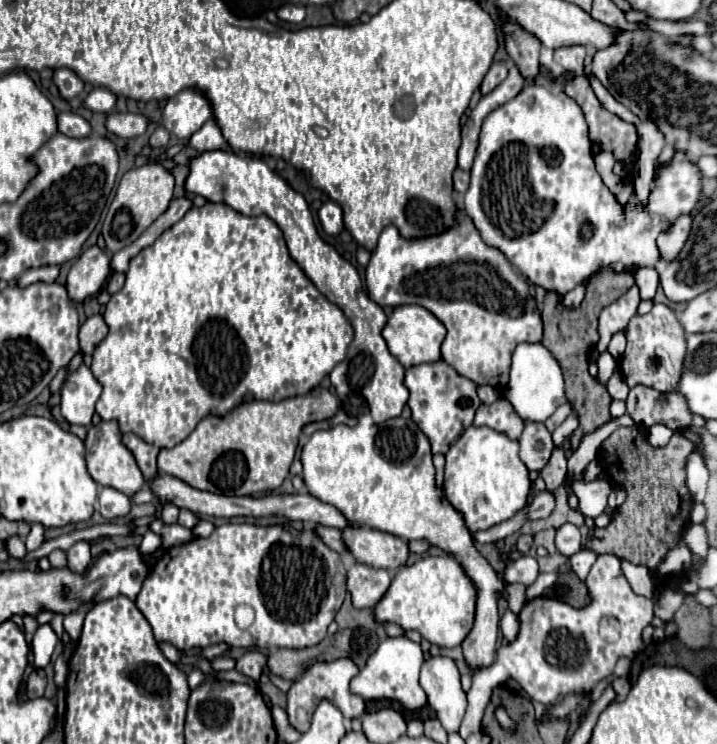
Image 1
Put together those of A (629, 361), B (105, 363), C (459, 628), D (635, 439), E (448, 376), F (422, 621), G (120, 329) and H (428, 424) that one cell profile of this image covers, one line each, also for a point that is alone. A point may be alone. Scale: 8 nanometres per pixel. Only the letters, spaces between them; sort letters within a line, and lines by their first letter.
A
B G
C F
D
E H

